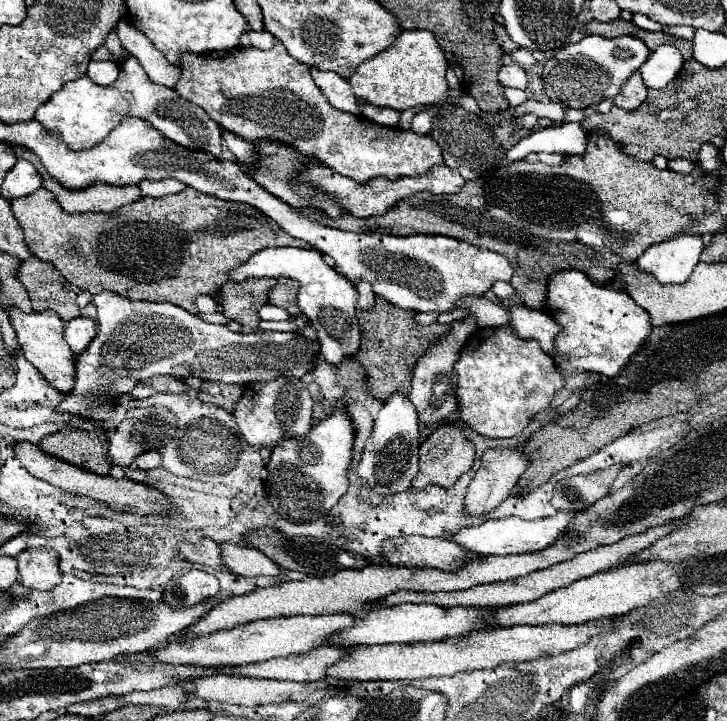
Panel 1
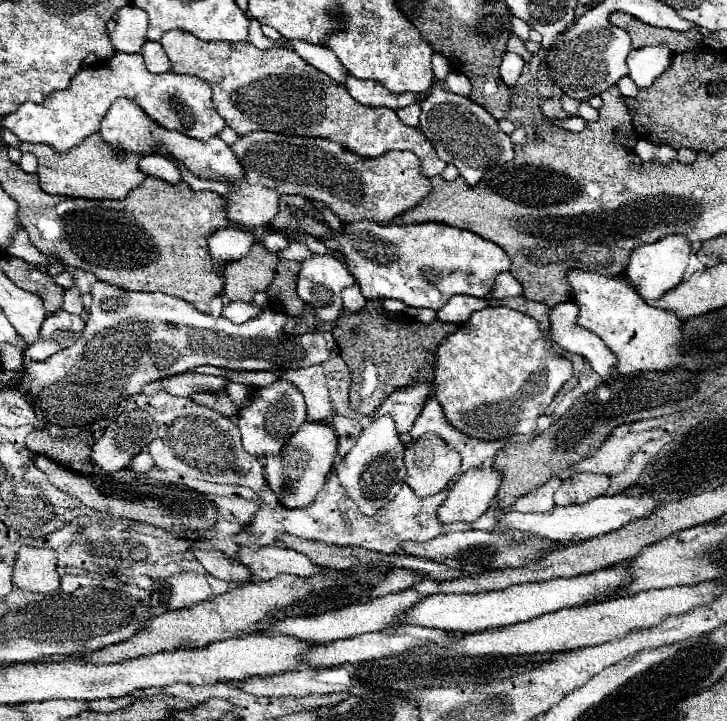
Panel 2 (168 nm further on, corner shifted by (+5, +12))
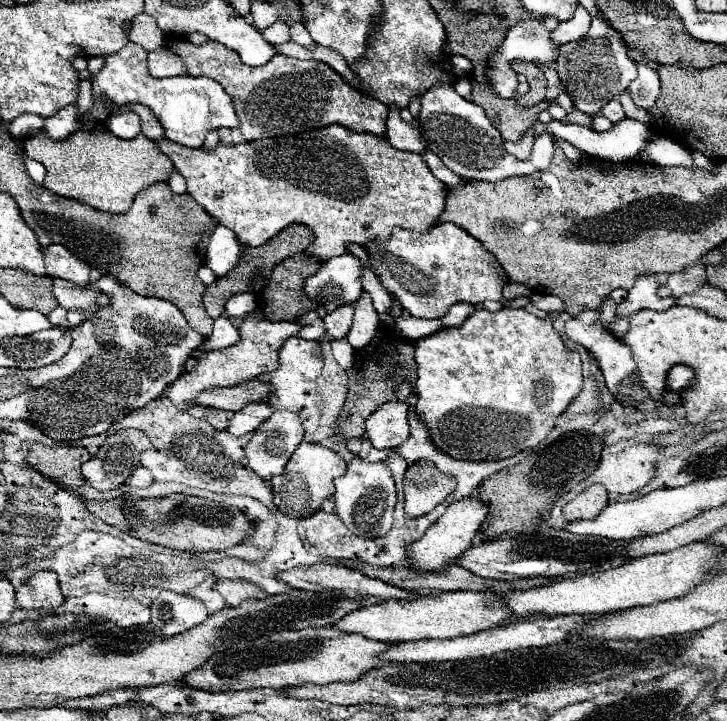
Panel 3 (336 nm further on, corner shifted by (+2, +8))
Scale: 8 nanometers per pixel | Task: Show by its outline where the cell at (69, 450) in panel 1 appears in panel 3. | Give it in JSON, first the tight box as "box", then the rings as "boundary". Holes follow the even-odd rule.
{"box":[27,444,91,488],"boundary":[[[33,444],[27,462],[33,466],[39,474],[47,476],[55,484],[67,486],[67,488],[79,488],[85,480],[81,476],[81,464],[87,462],[91,456],[85,448],[77,446],[41,446]]]}

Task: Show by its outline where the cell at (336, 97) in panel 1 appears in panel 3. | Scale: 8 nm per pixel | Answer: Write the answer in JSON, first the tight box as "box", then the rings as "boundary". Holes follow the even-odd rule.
{"box":[291,22,315,46],"boundary":[[[293,22],[291,26],[291,40],[293,42],[297,42],[297,44],[301,44],[301,46],[313,46],[315,42],[311,40],[311,36],[309,36],[309,32],[307,32],[307,28],[305,28],[305,24],[303,22]]]}

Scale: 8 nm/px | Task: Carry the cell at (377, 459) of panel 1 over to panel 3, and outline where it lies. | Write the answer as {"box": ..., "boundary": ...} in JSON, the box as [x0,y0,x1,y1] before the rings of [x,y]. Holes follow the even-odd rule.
{"box":[333,458,397,538],"boundary":[[[355,458],[347,466],[347,474],[341,478],[335,478],[335,488],[337,488],[333,496],[335,514],[353,534],[361,538],[373,538],[373,536],[385,536],[391,530],[393,506],[395,506],[397,494],[395,494],[395,480],[385,462],[367,462],[367,460]]]}

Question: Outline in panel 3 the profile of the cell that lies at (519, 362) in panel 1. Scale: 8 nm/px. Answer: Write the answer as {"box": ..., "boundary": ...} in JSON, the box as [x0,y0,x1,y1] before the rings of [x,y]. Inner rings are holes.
{"box":[415,308,583,460],"boundary":[[[479,308],[461,326],[419,338],[415,342],[415,362],[415,412],[427,426],[431,442],[455,460],[501,460],[537,446],[583,388],[579,352],[567,348],[551,326],[551,318],[541,320],[521,308],[501,308],[499,312]]]}

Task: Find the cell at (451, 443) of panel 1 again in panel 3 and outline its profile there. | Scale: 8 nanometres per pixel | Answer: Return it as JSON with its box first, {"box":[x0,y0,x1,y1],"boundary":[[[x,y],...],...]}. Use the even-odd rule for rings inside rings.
{"box":[403,460,455,518],"boundary":[[[421,460],[407,468],[403,490],[405,514],[409,518],[419,518],[429,514],[455,490],[455,480],[451,480],[451,476],[443,476],[433,464]]]}

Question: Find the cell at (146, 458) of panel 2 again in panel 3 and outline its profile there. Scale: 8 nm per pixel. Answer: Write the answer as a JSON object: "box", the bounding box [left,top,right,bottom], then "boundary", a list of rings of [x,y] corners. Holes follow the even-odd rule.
{"box":[131,468,153,488],"boundary":[[[135,468],[133,470],[133,474],[131,474],[131,486],[135,486],[135,488],[147,488],[149,484],[153,482],[153,476],[151,476],[151,472],[147,472],[147,468]]]}

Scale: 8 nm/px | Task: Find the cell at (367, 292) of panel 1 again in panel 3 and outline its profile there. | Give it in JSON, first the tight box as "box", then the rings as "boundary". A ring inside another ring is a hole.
{"box":[325,304,353,340],"boundary":[[[345,304],[333,312],[329,312],[325,318],[327,332],[333,340],[341,340],[347,336],[351,324],[353,324],[353,304]]]}

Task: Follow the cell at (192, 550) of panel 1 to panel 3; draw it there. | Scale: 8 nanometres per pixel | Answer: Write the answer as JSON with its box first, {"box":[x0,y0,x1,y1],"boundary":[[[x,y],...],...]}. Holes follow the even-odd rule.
{"box":[217,580,269,608],"boundary":[[[219,580],[217,590],[231,608],[237,608],[245,600],[265,600],[269,596],[267,592],[259,590],[255,584],[243,580]]]}

